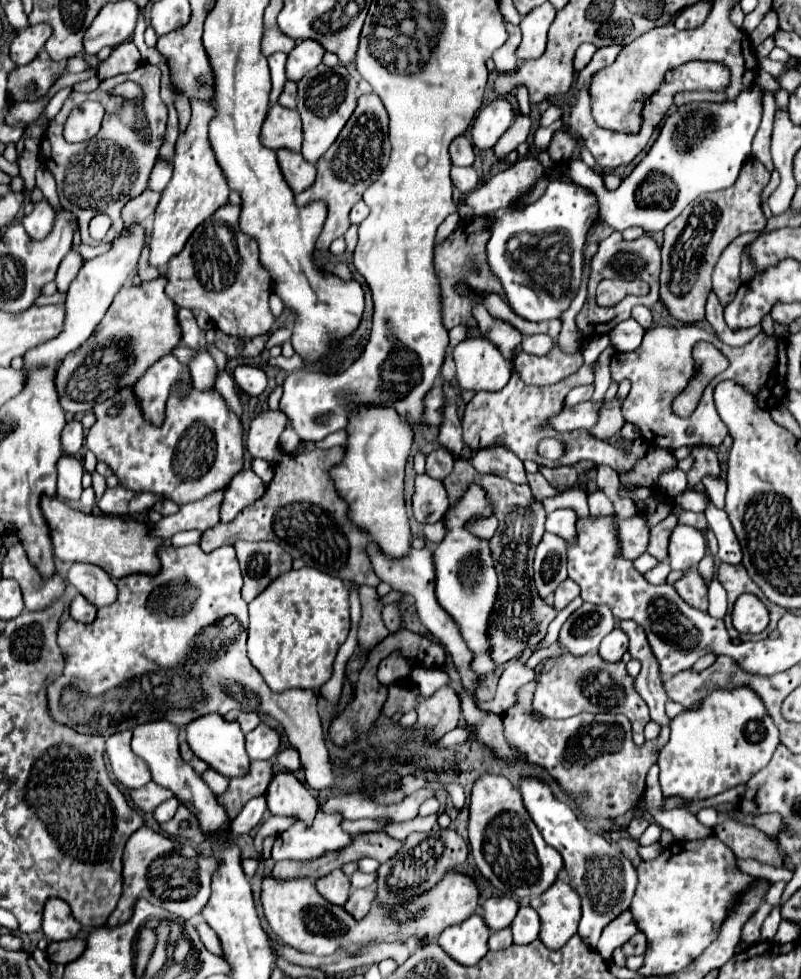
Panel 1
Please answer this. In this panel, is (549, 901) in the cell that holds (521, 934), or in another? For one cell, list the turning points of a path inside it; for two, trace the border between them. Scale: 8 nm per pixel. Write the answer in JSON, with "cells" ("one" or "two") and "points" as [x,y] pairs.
{"cells":"two","points":[[530,905],[531,907],[533,907],[533,909],[535,909],[537,915],[539,916],[539,938]]}

